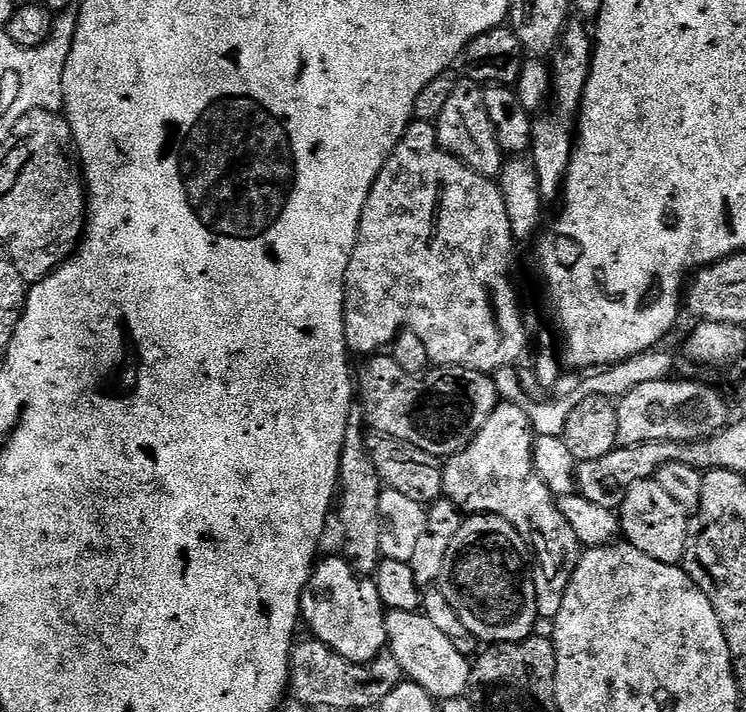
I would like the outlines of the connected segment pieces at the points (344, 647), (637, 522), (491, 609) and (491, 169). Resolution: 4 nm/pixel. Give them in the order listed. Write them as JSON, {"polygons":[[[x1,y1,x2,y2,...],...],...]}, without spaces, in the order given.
{"polygons":[[[325,555,323,559,313,567,300,599,303,623,312,627,311,635,315,639,342,658,368,666,388,648,386,609,375,579,360,576,343,555]],[[653,478,638,482,638,486,634,486,628,492,624,499,624,504,618,510,620,517,620,526,622,536,629,544,633,544,638,550,642,550,642,554,646,554,650,558,654,558,658,562,666,562,667,564,679,565,680,559,684,556,684,551,689,551,690,536,688,540,688,516,689,513,666,492,659,482,659,479]],[[472,514,465,519,464,524,460,527,460,533,456,539,458,551,455,553,454,559,450,564,450,580,452,576,452,590,450,589,450,599,456,612,460,615,460,621,464,624,466,630,470,630,470,634,477,641,485,640,485,645,495,646,497,644,513,644,519,640,526,640,529,636,537,631,536,619,540,616,540,604,536,601,536,580,532,577,532,568,528,565,528,552,530,556,530,545,527,540,521,536,520,531,510,522,506,522,497,516,481,516]],[[459,81,447,106,440,111,436,132,440,135,440,144,445,150,451,152,456,148,455,155,474,171,487,176,496,176,503,168,506,158,499,146,494,122,487,113,484,91,485,89,475,81]]]}

